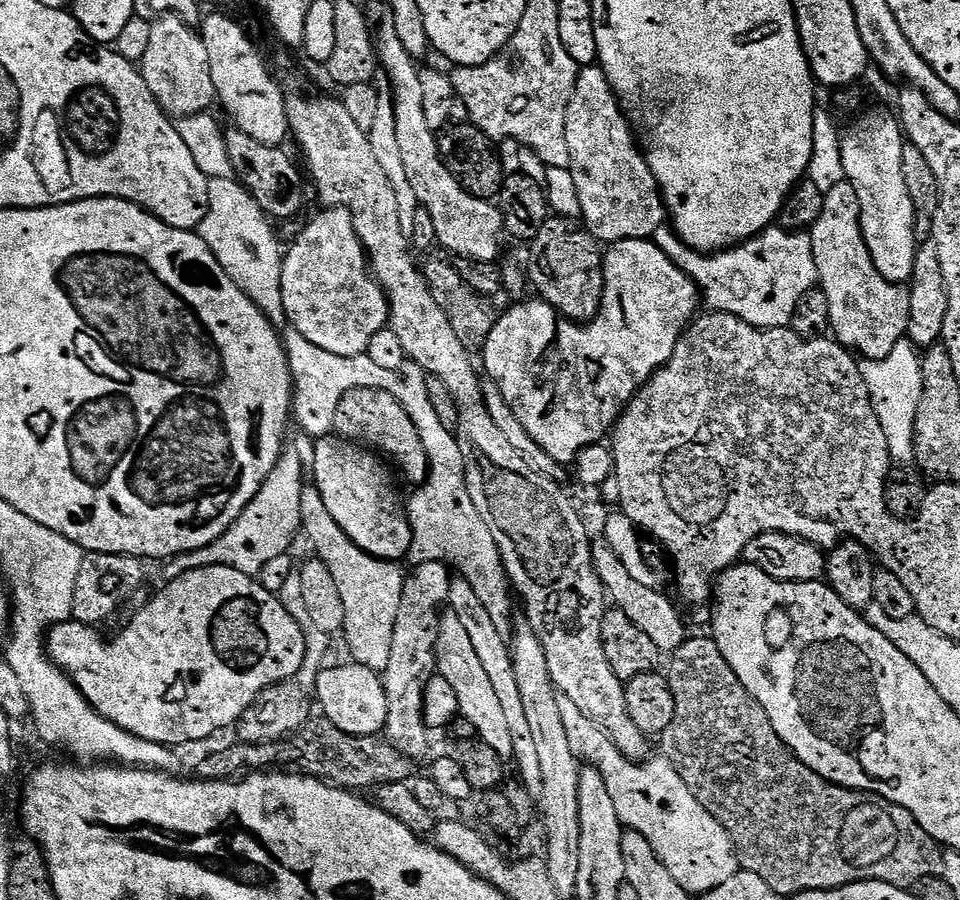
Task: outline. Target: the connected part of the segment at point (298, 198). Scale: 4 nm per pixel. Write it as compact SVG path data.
M235 126L229 127L224 133L226 150L230 154L233 173L241 184L262 206L262 210L273 221L286 220L290 216L296 216L304 208L304 178L305 173L296 169L296 164L283 151L280 146L263 144L250 134L244 134Z

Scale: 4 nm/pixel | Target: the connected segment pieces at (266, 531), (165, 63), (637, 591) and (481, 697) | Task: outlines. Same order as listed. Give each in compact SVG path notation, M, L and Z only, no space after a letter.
M292 446L285 447L280 453L280 460L270 470L266 482L254 494L254 498L242 510L242 514L214 542L205 548L193 552L184 552L180 556L171 557L164 568L165 581L182 578L190 570L198 570L206 566L230 566L234 570L242 570L242 574L256 576L266 562L285 555L289 551L296 532L301 531L300 511L302 510L302 490L306 487L306 460L300 457L300 452Z
M164 14L152 25L150 47L138 67L150 94L172 118L187 118L206 112L217 103L216 87L206 54L203 35L179 16Z
M602 538L597 539L592 545L592 561L598 570L600 580L604 583L605 593L610 597L611 603L613 600L616 603L613 605L618 611L626 614L626 618L630 618L630 622L634 622L634 626L638 626L642 634L650 637L650 642L658 646L661 654L674 653L684 645L684 641L689 639L690 632L684 629L684 620L680 617L679 610L672 605L670 597L663 596L660 588L642 586L642 582L634 582L626 566L618 562L618 554L614 554L614 550Z
M450 610L441 615L438 626L436 670L439 676L446 678L446 682L450 682L450 686L454 686L454 694L458 694L460 716L476 731L473 733L478 739L486 742L486 746L493 747L498 755L511 758L514 754L514 742L510 738L506 713L502 710L498 694L494 691L494 685L490 682L469 635L466 634L462 622L458 622L458 614Z

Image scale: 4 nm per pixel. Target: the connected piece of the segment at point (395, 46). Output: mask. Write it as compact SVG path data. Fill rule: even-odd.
M385 18L378 28L380 54L386 62L384 66L392 78L390 91L394 99L394 116L398 130L398 150L402 153L402 166L406 166L406 176L414 190L419 207L425 208L434 218L434 230L439 247L445 253L459 258L465 256L471 260L495 260L500 257L500 239L505 239L504 216L499 207L491 200L483 200L467 190L456 181L454 174L444 164L440 156L440 142L437 133L430 130L426 122L426 109L422 107L422 82L417 61L402 46L396 33L396 23Z

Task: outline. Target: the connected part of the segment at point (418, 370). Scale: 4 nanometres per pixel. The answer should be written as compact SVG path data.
M291 329L284 338L286 351L288 353L288 365L291 368L292 380L293 380L293 417L296 423L300 423L300 428L306 435L312 436L311 438L319 438L321 436L331 436L334 432L334 414L338 414L338 402L342 402L342 398L346 398L346 394L350 394L350 390L358 390L359 388L373 388L374 390L386 390L390 394L394 394L394 398L398 398L398 402L402 402L402 410L406 410L406 414L410 414L410 418L414 422L414 426L418 429L418 438L422 438L422 446L426 446L426 458L428 459L428 476L425 478L424 483L419 485L415 489L416 492L408 500L408 508L406 504L406 515L410 526L412 527L412 543L413 547L410 549L407 555L407 559L411 561L413 565L425 564L426 562L434 562L435 560L444 562L447 561L449 565L455 566L457 564L460 567L459 572L463 579L468 580L472 586L472 589L477 591L478 598L482 601L482 606L486 606L486 611L490 614L490 619L493 620L494 626L498 626L498 630L505 634L511 633L514 628L514 619L512 620L512 596L514 600L514 592L510 587L510 581L508 574L504 570L504 559L500 556L498 546L494 542L494 534L490 534L490 526L486 526L486 522L482 522L482 514L478 514L478 506L474 506L474 502L470 498L470 490L466 486L466 474L464 473L464 459L462 458L462 450L460 449L460 443L456 440L456 433L451 427L444 421L438 414L438 410L434 410L434 402L430 402L430 390L428 385L430 383L430 377L427 372L424 371L422 366L418 366L413 360L405 360L404 365L401 366L399 372L394 370L386 370L383 366L377 366L375 362L370 359L369 356L343 356L342 354L332 354L330 350L322 350L322 346L314 346L314 342L310 342L309 339L304 338L300 332L296 329Z

